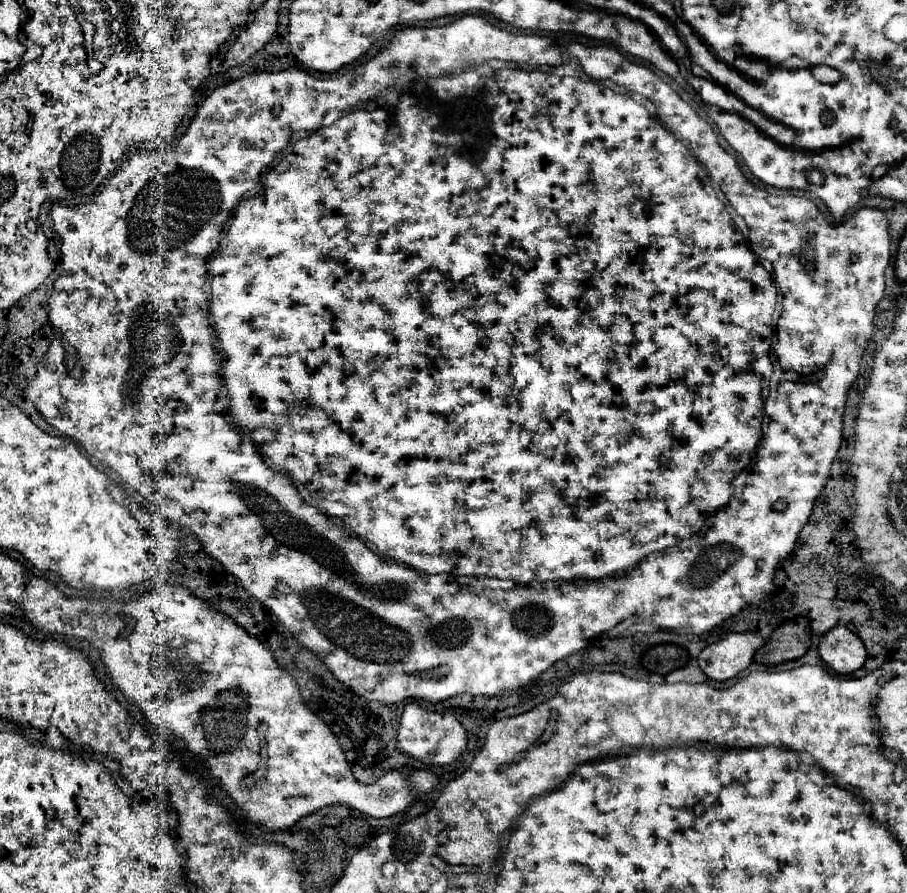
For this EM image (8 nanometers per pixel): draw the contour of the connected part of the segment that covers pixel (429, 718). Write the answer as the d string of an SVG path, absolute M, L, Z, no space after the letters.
M408 703L402 713L402 721L398 727L398 745L400 749L428 765L450 765L458 759L458 755L466 749L466 731L462 723L450 713L432 713L418 703Z

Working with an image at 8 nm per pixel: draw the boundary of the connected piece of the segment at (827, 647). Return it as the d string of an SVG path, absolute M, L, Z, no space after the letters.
M838 625L830 629L818 645L822 661L840 675L850 675L866 661L866 649L860 637L846 627Z

